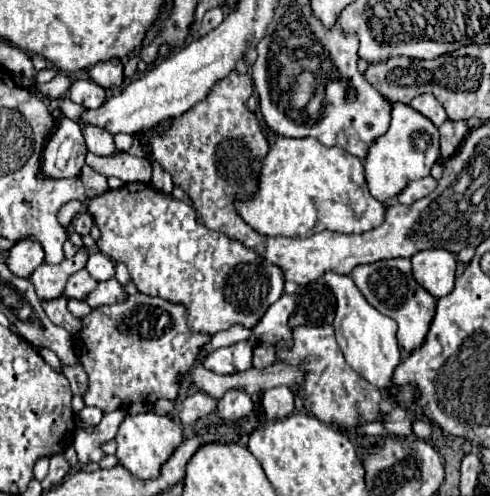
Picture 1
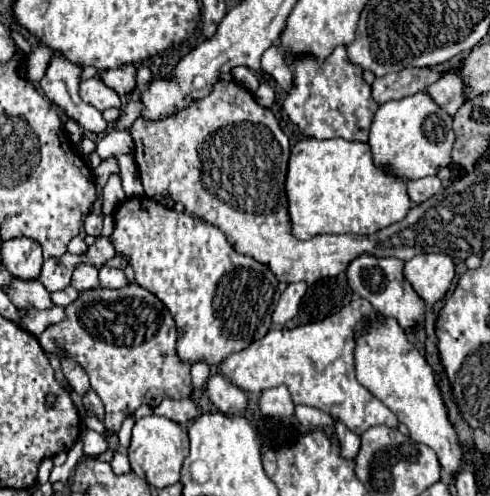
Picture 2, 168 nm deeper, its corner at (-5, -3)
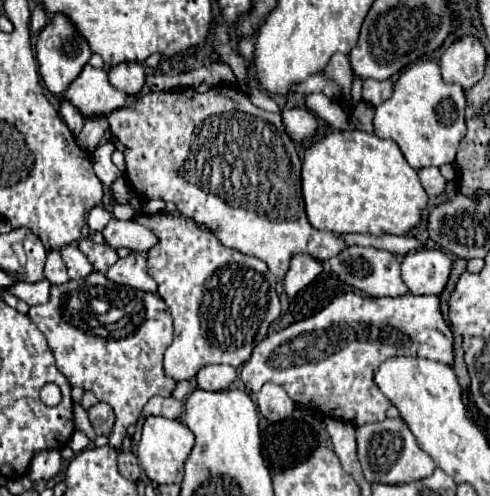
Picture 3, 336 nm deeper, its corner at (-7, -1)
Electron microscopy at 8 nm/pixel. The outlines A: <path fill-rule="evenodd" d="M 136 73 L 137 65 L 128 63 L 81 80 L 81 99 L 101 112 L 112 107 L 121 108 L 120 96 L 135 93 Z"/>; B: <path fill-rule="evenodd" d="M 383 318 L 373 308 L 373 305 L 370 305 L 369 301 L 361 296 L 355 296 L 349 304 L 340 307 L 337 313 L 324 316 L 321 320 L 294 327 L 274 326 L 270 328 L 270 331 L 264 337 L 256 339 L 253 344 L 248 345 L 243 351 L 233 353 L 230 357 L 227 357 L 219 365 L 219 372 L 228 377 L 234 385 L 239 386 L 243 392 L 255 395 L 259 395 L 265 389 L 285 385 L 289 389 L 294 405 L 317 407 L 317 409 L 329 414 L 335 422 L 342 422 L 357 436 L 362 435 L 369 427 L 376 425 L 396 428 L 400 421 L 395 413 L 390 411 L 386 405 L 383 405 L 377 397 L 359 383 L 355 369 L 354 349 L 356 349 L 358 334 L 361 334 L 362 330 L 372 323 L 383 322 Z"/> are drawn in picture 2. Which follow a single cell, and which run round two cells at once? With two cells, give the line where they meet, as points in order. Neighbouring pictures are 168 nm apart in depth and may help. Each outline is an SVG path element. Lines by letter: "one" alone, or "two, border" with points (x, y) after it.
A: two, border (99, 75), (108, 86), (120, 95)
B: one

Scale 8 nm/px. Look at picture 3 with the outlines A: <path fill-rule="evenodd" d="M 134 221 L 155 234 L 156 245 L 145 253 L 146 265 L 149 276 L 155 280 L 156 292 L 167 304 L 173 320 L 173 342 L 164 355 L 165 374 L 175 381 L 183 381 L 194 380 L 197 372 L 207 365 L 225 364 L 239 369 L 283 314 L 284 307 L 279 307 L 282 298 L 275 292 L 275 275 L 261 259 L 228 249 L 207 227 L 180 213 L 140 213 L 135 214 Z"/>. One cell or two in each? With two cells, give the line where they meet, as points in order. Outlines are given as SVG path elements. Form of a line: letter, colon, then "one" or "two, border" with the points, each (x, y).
A: one

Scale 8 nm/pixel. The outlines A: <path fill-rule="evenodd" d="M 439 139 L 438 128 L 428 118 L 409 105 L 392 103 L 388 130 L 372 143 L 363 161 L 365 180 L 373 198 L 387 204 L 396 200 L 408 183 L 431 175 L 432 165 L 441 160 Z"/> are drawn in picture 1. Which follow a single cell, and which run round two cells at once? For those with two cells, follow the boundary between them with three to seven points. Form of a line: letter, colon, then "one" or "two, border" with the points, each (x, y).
A: one

